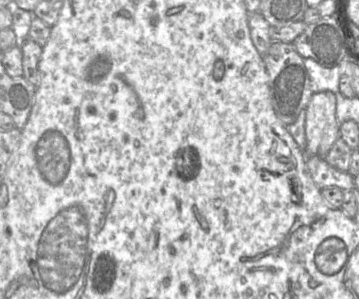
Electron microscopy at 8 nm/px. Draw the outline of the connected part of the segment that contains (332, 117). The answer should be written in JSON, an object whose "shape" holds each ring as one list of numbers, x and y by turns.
{"shape":[[331,91,312,94,306,107,305,154,325,156,340,137,336,97]]}

